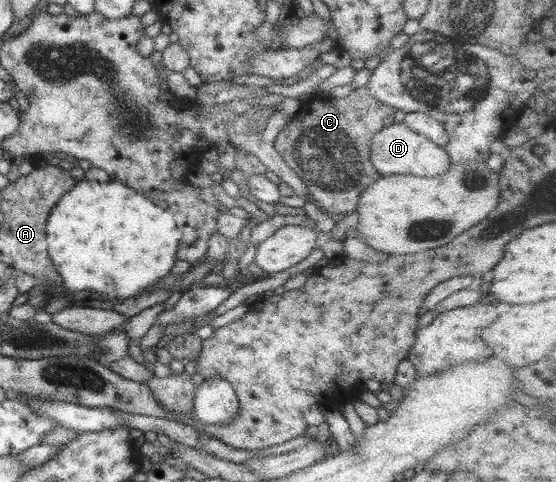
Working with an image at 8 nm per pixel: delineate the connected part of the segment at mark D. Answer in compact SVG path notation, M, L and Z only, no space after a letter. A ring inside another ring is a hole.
M404 122L390 124L373 135L370 161L383 177L396 174L432 177L449 170L451 164L444 147L411 130Z

